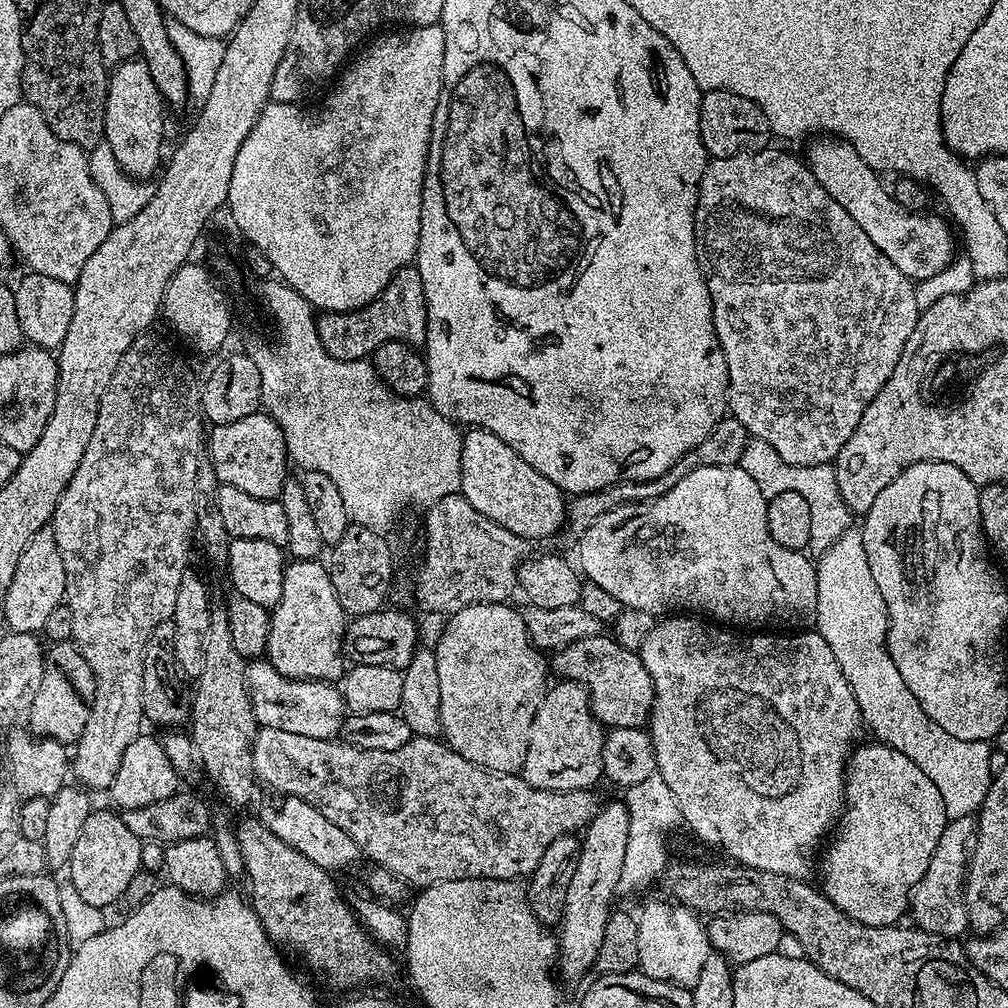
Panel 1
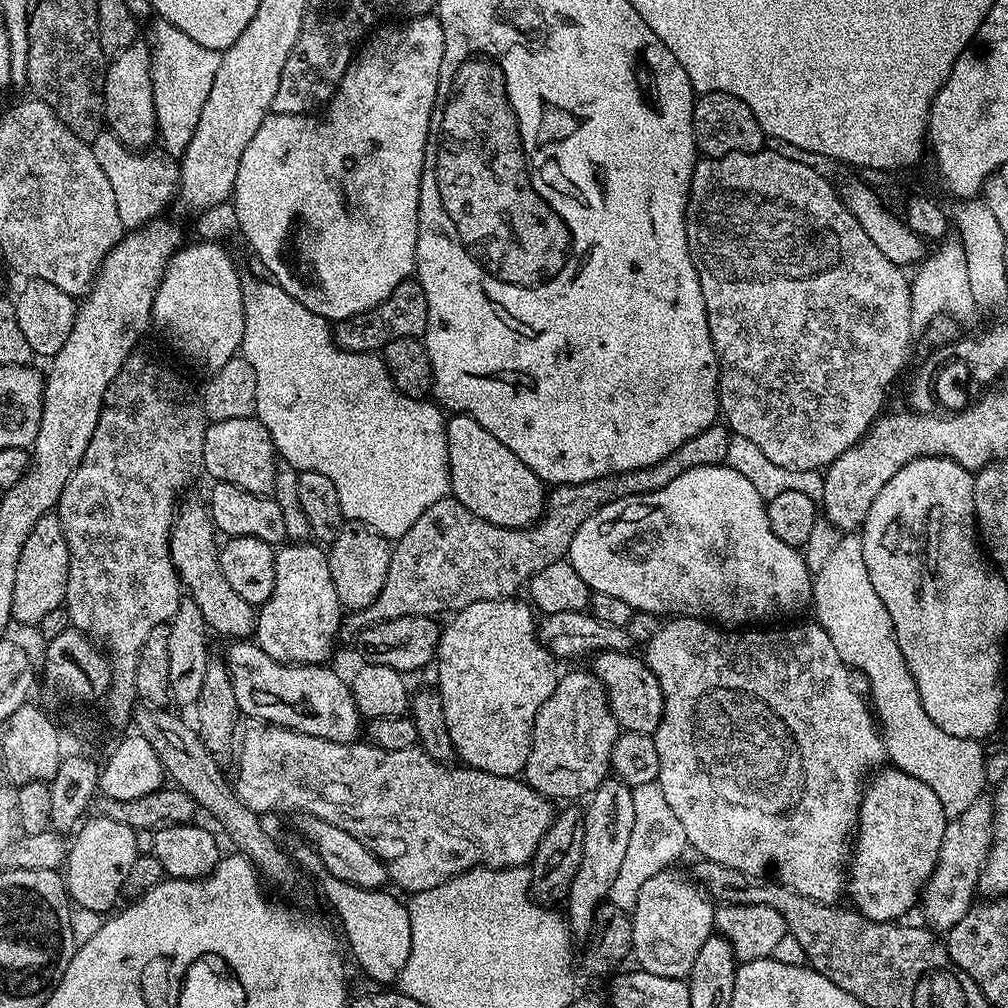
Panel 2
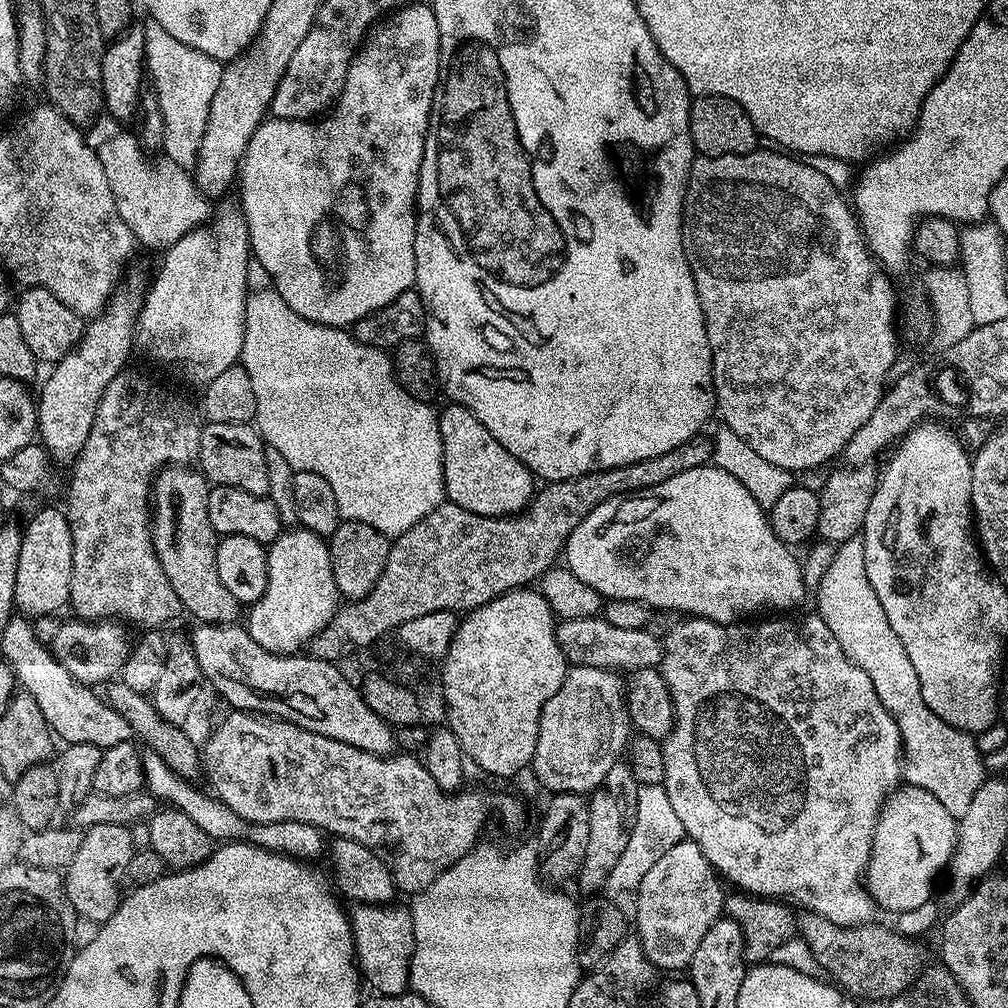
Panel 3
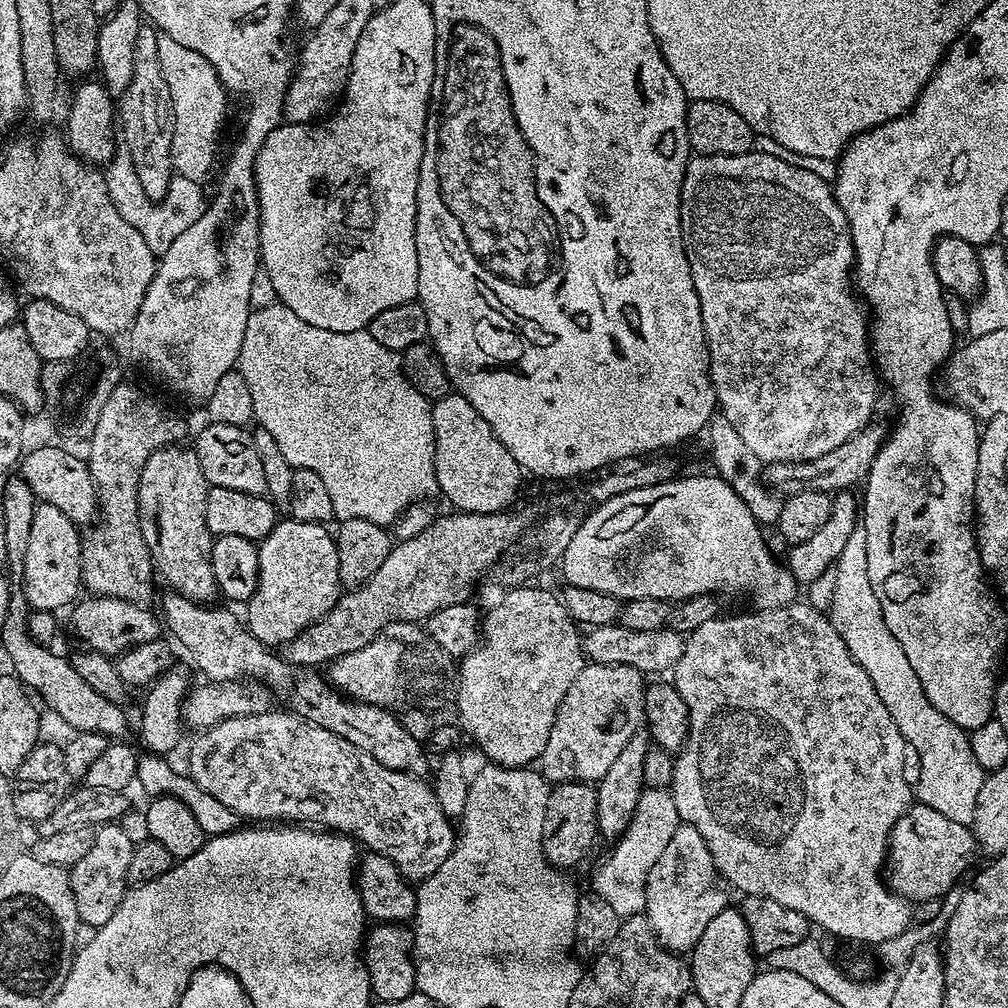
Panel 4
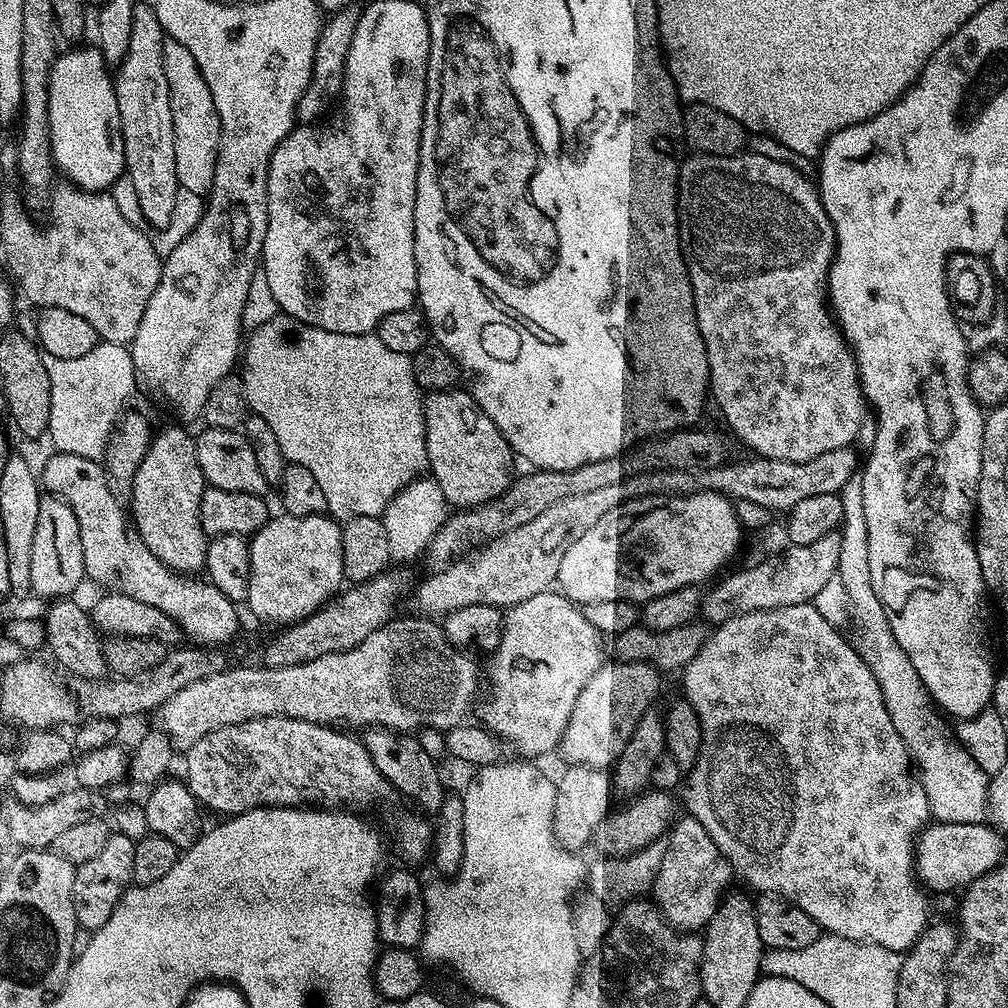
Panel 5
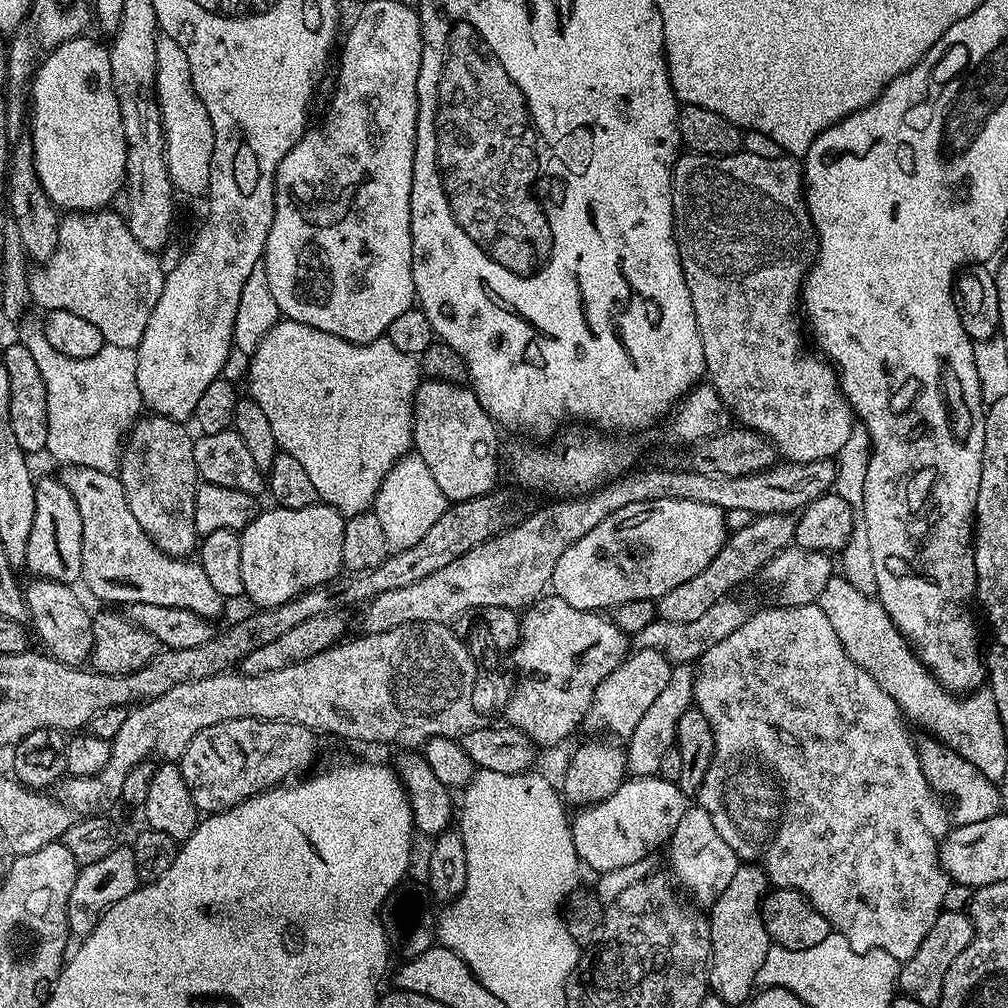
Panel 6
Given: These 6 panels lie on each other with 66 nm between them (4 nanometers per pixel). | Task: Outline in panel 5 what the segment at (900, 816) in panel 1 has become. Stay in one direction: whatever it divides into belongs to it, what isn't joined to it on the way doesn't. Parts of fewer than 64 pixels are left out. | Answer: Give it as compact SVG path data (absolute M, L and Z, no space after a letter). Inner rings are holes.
M932 822L919 833L914 853L916 879L929 893L942 891L955 893L972 884L982 874L993 872L1005 859L1005 833L989 826L978 824L942 824Z

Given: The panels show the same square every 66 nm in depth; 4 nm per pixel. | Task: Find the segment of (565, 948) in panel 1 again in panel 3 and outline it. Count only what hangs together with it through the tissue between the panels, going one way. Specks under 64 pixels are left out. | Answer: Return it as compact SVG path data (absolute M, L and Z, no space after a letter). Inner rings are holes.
M626 762L610 766L606 778L587 797L590 810L590 842L586 842L586 858L582 858L582 866L578 873L580 888L584 894L596 894L610 878L610 870L618 866L618 858L622 858L622 850L626 850L626 842L630 842L630 834L634 830L634 817L638 815L638 790L640 784L634 778L634 770Z

